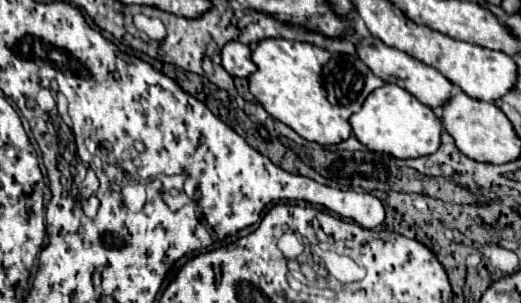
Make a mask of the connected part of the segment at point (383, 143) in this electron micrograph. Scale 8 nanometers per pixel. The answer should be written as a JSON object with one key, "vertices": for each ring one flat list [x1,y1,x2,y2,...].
{"vertices":[[385,83,375,89,363,103,363,109,349,119,355,137,377,153,387,153,397,159,417,159,431,155,441,145,443,123,433,113,431,107,423,105,417,97,409,95,405,89,393,83]]}

